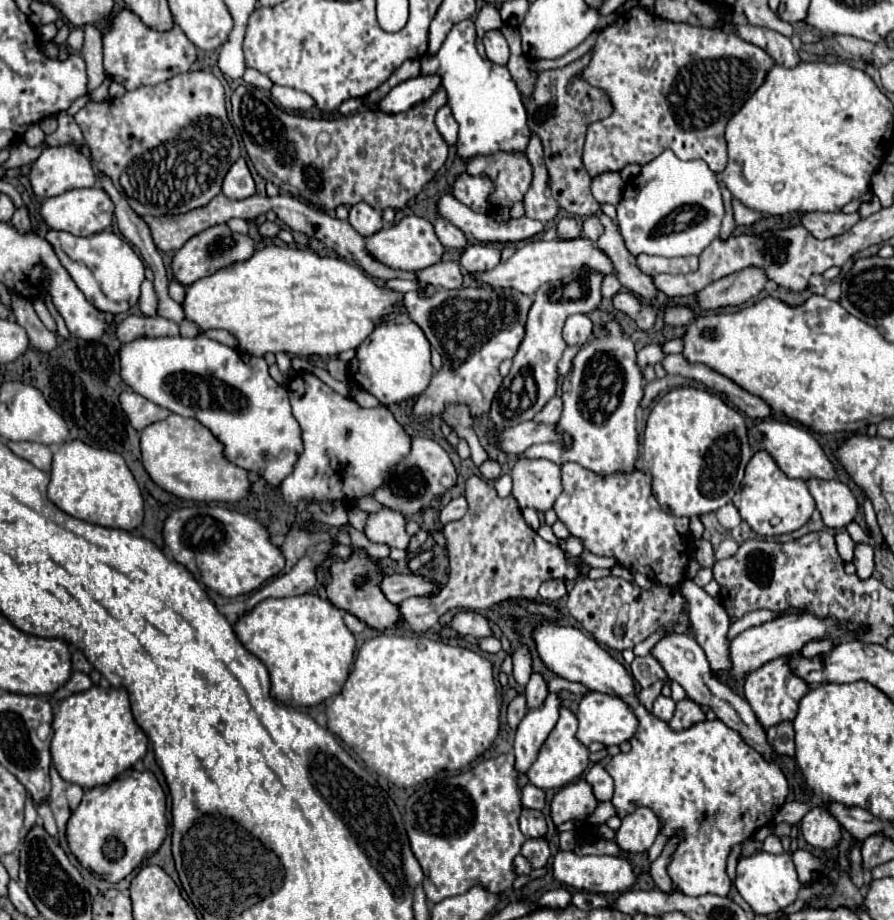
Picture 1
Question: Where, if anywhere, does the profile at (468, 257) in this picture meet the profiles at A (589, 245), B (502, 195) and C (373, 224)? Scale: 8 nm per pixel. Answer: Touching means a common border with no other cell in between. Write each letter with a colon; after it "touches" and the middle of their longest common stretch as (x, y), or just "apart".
A: touches (487, 270)
B: apart
C: apart

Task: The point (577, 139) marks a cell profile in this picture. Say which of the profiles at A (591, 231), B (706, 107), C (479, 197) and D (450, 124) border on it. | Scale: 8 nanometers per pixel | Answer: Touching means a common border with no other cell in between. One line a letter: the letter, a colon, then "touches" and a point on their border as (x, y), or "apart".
A: touches (589, 216)
B: touches (595, 120)
C: apart
D: apart

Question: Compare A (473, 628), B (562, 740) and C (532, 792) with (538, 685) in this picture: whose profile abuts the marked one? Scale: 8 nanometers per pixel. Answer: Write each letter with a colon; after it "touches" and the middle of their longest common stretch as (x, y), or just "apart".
A: apart
B: apart
C: apart

